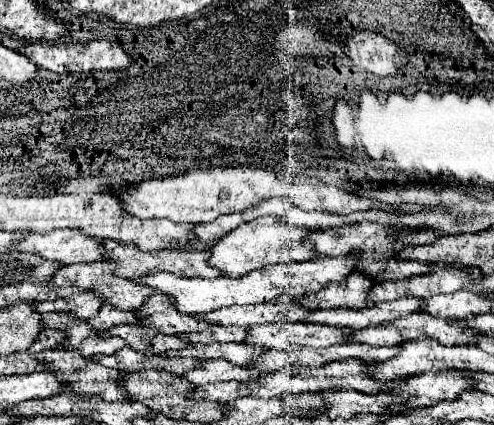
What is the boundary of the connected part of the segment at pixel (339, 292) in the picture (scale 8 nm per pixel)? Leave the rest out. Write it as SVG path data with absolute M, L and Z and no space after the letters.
M353 271L345 281L341 283L329 283L325 289L321 289L315 295L307 295L301 303L307 307L321 307L321 309L331 309L331 307L367 307L369 301L369 291L375 285L375 279L369 275L363 275L361 271Z

